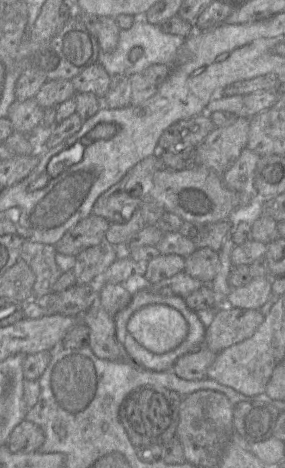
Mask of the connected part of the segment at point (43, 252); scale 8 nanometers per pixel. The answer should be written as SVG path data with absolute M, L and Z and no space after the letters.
M24 241L20 259L25 261L35 274L33 298L44 300L52 291L62 271L56 262L55 245Z

